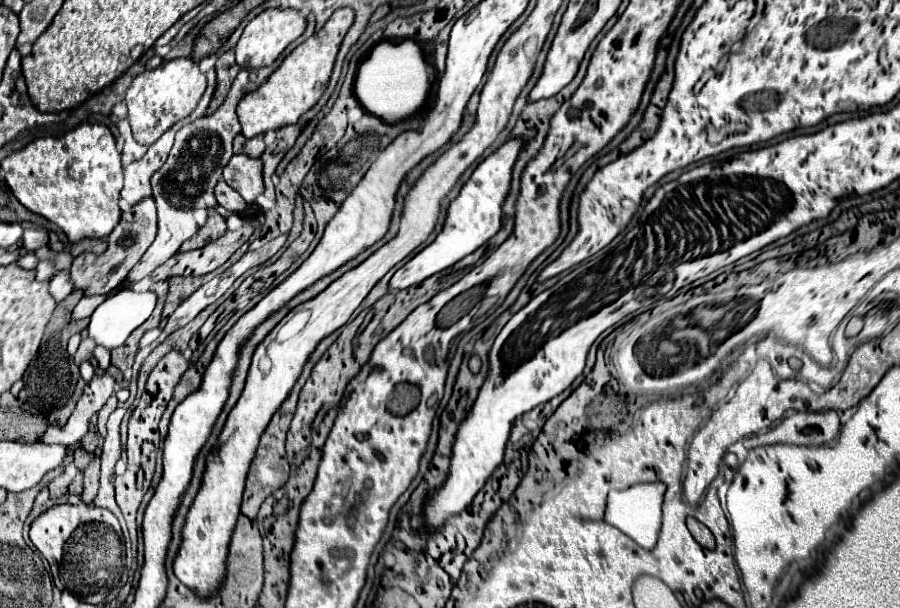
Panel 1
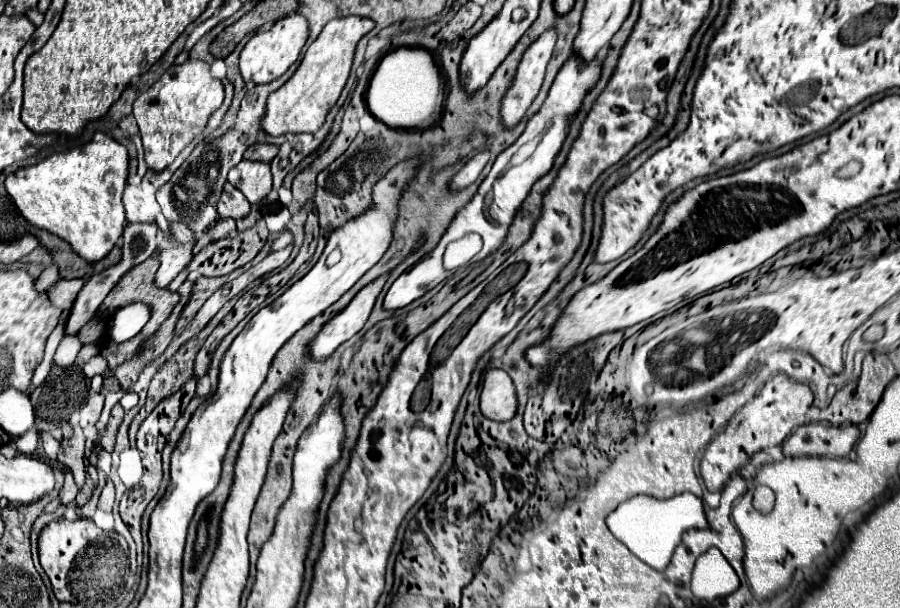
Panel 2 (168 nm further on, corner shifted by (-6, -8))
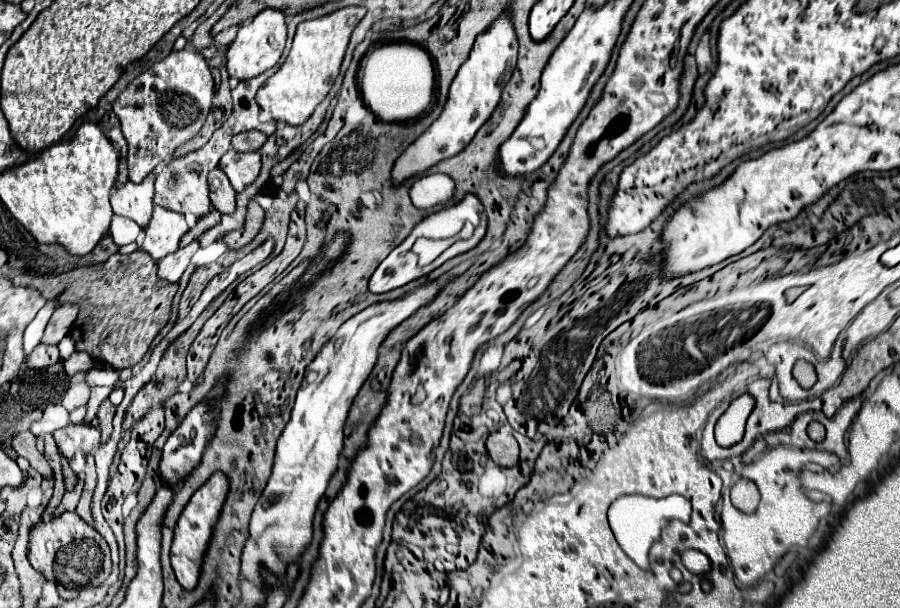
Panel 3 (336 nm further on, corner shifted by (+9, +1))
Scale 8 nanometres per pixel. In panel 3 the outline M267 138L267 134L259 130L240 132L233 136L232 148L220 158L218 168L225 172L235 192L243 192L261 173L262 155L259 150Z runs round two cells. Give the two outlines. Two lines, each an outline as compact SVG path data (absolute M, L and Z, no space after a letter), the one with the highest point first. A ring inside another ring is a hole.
M249 130L247 132L240 132L232 139L232 148L239 152L245 151L259 151L261 146L267 140L267 134L263 134L259 130Z
M230 148L220 158L218 168L225 172L235 192L243 192L243 189L252 184L261 173L261 156L259 151L239 152Z

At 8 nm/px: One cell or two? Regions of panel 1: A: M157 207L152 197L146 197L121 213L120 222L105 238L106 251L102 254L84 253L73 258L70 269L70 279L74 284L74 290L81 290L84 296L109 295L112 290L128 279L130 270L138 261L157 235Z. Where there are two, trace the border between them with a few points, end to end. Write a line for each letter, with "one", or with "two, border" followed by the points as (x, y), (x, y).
A: one

